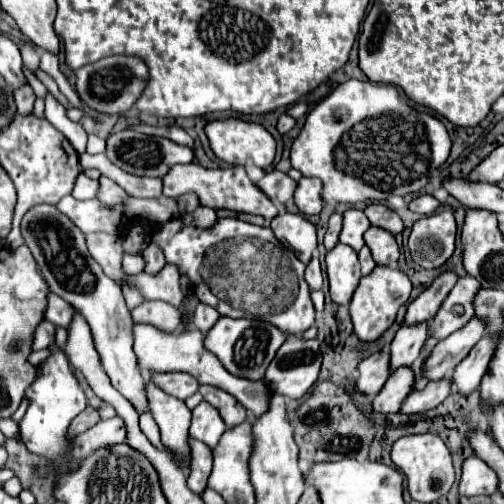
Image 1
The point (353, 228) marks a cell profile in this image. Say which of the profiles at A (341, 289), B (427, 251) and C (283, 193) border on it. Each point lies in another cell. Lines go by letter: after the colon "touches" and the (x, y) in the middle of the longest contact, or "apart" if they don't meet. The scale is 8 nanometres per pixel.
A: touches (349, 245)
B: apart
C: apart

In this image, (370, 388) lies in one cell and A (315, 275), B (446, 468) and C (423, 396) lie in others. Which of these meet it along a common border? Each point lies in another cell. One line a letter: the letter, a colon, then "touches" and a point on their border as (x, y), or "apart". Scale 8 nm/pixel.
A: apart
B: apart
C: apart

